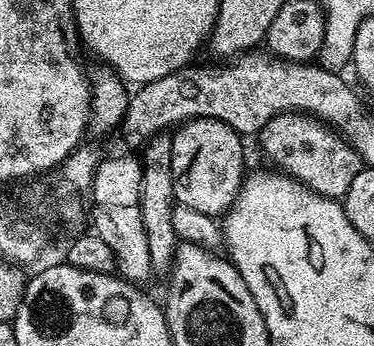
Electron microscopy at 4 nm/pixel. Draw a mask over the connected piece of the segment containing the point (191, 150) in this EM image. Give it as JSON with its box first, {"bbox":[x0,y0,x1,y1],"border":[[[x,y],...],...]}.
{"bbox":[171,117,247,218],"border":[[[197,117],[176,126],[171,143],[173,199],[183,207],[220,218],[231,207],[247,176],[245,145],[242,134],[231,126],[210,117]]]}

